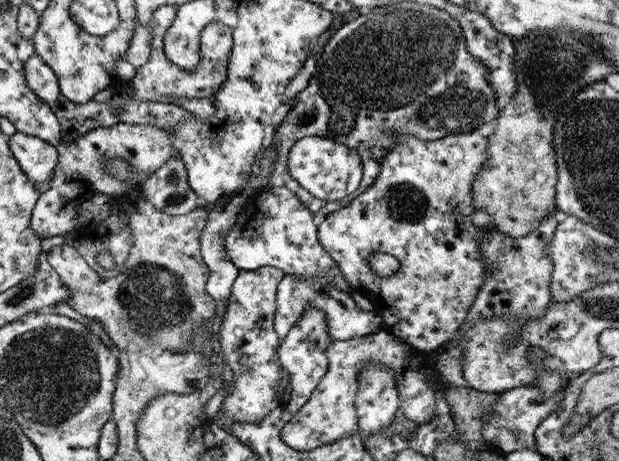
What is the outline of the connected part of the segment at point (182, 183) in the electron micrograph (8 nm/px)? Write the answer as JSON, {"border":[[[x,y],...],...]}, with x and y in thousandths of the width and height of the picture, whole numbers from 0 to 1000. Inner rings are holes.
{"border":[[[271,347],[233,397],[233,425],[247,447],[276,473],[299,471],[321,449],[321,425],[305,401],[297,347]]]}

